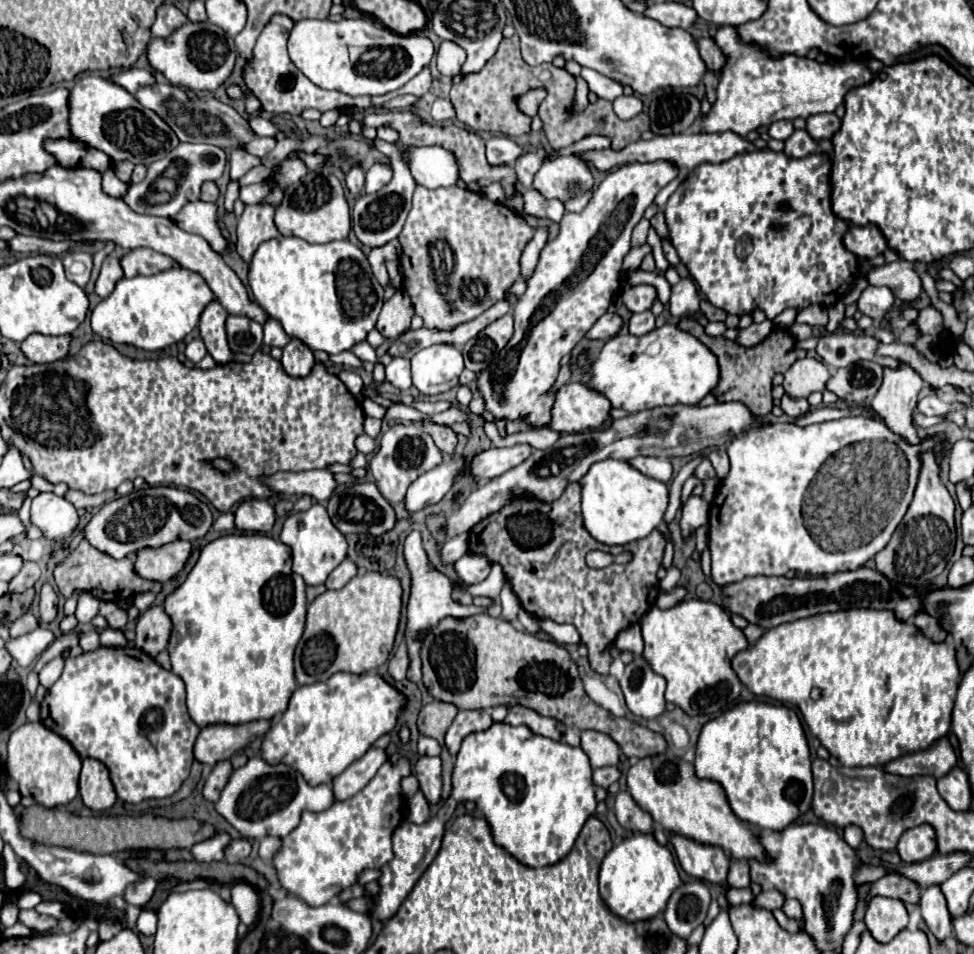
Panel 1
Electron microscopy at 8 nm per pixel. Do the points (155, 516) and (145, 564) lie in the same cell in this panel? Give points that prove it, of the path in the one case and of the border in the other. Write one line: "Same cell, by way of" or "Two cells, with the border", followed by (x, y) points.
Two cells, with the border (134, 557), (138, 551), (147, 548), (159, 549), (177, 540), (193, 542)

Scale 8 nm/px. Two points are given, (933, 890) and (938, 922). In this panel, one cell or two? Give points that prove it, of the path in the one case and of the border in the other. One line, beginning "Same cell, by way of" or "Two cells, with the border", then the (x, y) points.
Same cell, by way of (930, 908)

